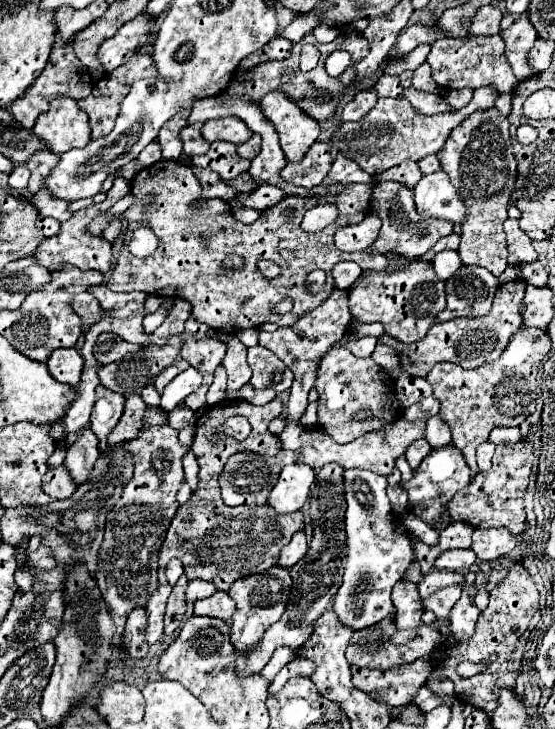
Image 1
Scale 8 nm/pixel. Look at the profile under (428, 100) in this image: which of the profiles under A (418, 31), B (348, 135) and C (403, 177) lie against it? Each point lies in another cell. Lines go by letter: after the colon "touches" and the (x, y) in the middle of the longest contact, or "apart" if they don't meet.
A: apart
B: touches (420, 112)
C: apart

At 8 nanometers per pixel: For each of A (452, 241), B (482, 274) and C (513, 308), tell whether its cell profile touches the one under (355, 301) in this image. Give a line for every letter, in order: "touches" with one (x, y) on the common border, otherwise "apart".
A: touches (424, 260)
B: touches (445, 301)
C: touches (411, 342)

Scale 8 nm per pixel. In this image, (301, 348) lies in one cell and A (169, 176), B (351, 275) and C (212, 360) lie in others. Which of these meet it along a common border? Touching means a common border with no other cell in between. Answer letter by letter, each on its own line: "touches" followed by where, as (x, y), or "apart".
A: touches (308, 312)
B: touches (340, 288)
C: apart

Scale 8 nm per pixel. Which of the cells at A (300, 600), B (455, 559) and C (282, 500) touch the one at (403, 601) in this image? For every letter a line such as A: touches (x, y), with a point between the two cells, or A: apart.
A: apart
B: apart
C: apart

